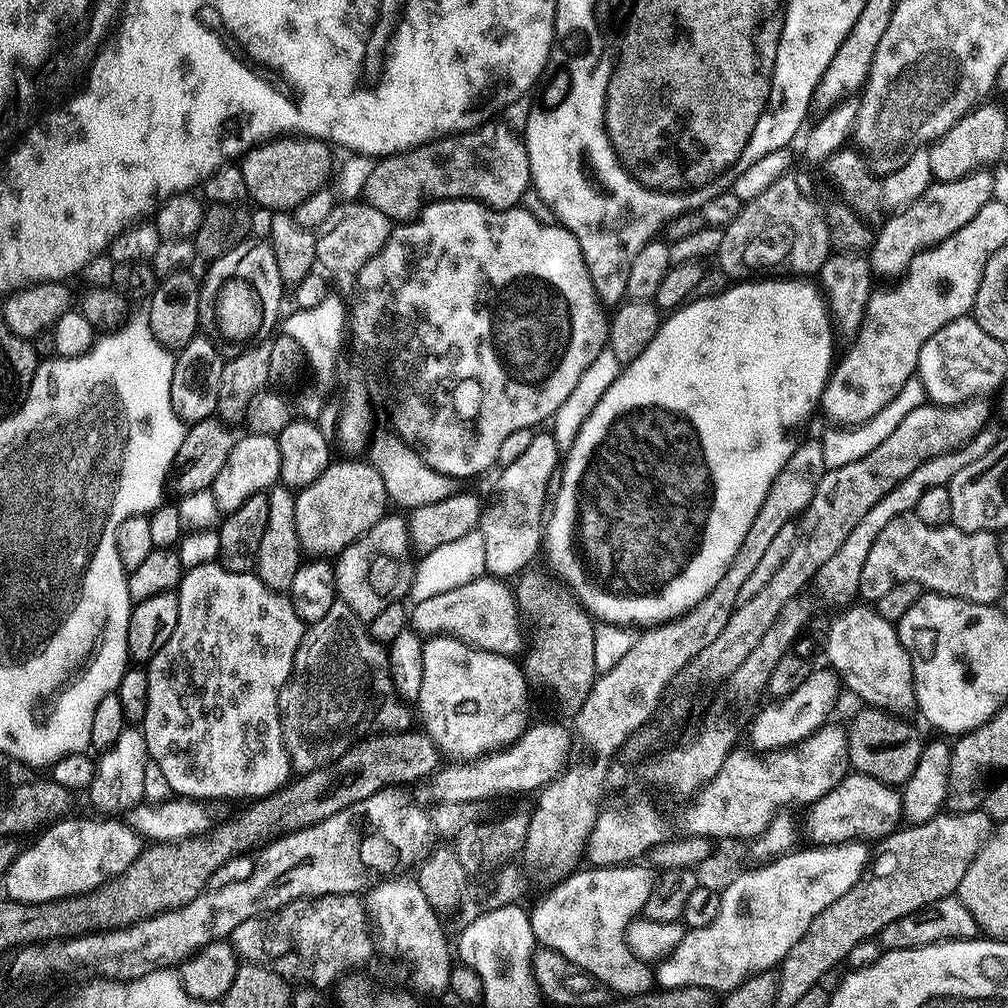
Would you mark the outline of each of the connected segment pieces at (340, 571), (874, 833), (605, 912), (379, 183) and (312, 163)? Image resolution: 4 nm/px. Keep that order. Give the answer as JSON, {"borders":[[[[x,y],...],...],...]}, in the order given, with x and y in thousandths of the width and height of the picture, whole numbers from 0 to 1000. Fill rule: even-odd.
{"borders":[[[[382,510],[363,531],[343,542],[331,556],[336,598],[347,601],[347,605],[362,617],[368,617],[388,599],[398,598],[402,594],[400,591],[408,588],[413,572],[414,557],[406,517],[389,511]]],[[[848,764],[842,765],[819,789],[805,798],[804,806],[806,818],[802,829],[810,839],[838,837],[844,833],[872,835],[894,820],[897,808],[892,785],[886,779]]],[[[579,859],[576,865],[561,871],[557,877],[552,877],[532,898],[527,898],[526,908],[528,922],[532,928],[533,938],[549,940],[554,946],[561,948],[569,958],[581,962],[593,974],[597,974],[604,985],[612,989],[636,988],[644,983],[649,976],[649,968],[640,953],[633,951],[619,935],[621,919],[638,906],[641,891],[645,891],[645,883],[649,872],[648,866],[643,866],[635,859],[616,859],[614,861],[589,861]]],[[[481,121],[466,131],[430,137],[414,147],[404,147],[401,151],[374,158],[367,177],[361,182],[360,197],[371,204],[371,208],[379,208],[386,218],[404,220],[416,214],[422,202],[430,202],[433,198],[472,198],[483,206],[511,206],[519,199],[527,182],[524,146],[519,138],[499,121]]],[[[282,133],[277,137],[261,140],[253,147],[246,148],[237,160],[240,177],[244,181],[244,188],[246,189],[245,197],[251,198],[251,203],[268,206],[271,210],[285,210],[294,207],[297,202],[304,200],[304,196],[308,196],[308,192],[322,186],[330,174],[331,163],[329,167],[328,150],[330,151],[330,148],[322,140],[311,139],[308,135],[297,133]]]]}

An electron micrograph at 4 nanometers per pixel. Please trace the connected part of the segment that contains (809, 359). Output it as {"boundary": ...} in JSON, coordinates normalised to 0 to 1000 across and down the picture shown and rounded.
{"boundary":[[[751,276],[741,280],[727,281],[716,292],[712,292],[708,296],[684,297],[682,301],[670,307],[666,312],[660,313],[655,318],[653,331],[649,331],[649,339],[645,339],[645,343],[641,343],[641,347],[637,347],[637,351],[633,351],[633,355],[629,355],[629,359],[618,362],[615,373],[605,383],[605,387],[601,387],[601,391],[597,393],[593,403],[587,408],[585,415],[577,421],[577,427],[574,428],[573,435],[569,435],[566,444],[563,445],[562,451],[559,453],[558,469],[555,471],[554,483],[550,488],[550,497],[546,502],[546,511],[542,516],[542,538],[543,541],[545,539],[548,542],[545,546],[543,543],[542,548],[545,548],[548,552],[552,551],[552,556],[556,559],[557,565],[555,564],[555,566],[558,568],[559,574],[563,582],[567,584],[567,587],[574,592],[576,601],[592,616],[616,621],[632,621],[631,619],[639,619],[635,621],[650,621],[659,619],[662,615],[672,615],[674,611],[681,609],[688,601],[692,601],[692,597],[696,597],[696,593],[700,593],[700,589],[704,589],[704,585],[708,585],[708,581],[712,581],[712,576],[716,574],[716,569],[720,569],[724,558],[728,558],[728,550],[732,550],[732,542],[736,542],[736,534],[740,534],[740,526],[744,526],[744,518],[748,518],[748,510],[752,510],[752,506],[756,502],[756,494],[760,494],[760,486],[764,486],[764,482],[768,478],[770,471],[776,466],[776,462],[780,462],[780,458],[784,458],[784,450],[788,450],[792,439],[790,432],[793,431],[794,424],[805,415],[806,408],[811,408],[817,390],[817,384],[821,378],[821,371],[827,364],[825,333],[827,334],[827,320],[821,307],[821,299],[817,297],[816,289],[805,277]]]}

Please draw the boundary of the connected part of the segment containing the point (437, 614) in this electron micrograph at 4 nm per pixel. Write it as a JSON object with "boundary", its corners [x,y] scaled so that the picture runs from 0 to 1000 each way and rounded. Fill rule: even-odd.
{"boundary":[[[481,569],[470,577],[462,577],[462,581],[454,581],[454,585],[412,596],[407,603],[407,619],[421,633],[448,631],[471,643],[512,653],[522,643],[516,607],[518,611],[518,601],[512,595],[509,580]]]}

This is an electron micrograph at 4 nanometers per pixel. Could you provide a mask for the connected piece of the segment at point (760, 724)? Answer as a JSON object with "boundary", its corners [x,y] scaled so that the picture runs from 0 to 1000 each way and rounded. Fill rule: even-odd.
{"boundary":[[[818,665],[818,667],[806,667],[802,672],[800,670],[793,676],[791,682],[782,690],[771,693],[769,696],[762,696],[751,705],[747,711],[746,717],[742,722],[742,733],[745,738],[754,746],[754,748],[766,748],[770,745],[777,745],[791,738],[792,735],[806,730],[818,719],[818,716],[825,700],[829,696],[829,679],[831,683],[831,672],[828,667]]]}

